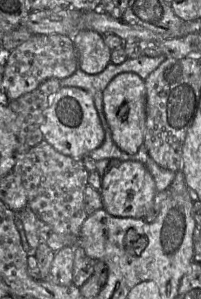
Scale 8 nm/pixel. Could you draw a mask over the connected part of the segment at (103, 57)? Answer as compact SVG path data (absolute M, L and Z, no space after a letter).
M81 29L72 37L78 54L79 68L83 72L89 75L98 74L111 63L112 50L105 44L103 35Z

